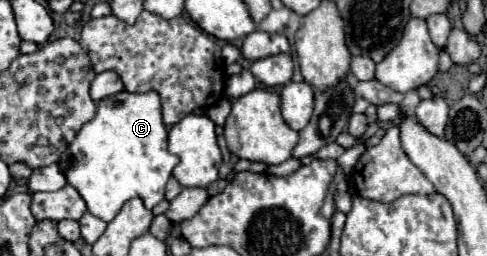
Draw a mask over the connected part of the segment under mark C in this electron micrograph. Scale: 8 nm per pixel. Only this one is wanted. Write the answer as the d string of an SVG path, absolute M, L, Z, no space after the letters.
M120 91L98 101L96 115L88 121L68 149L60 155L58 167L84 199L88 211L106 223L116 217L120 207L140 197L146 209L164 199L164 187L178 157L168 153L168 131L162 123L160 95Z

